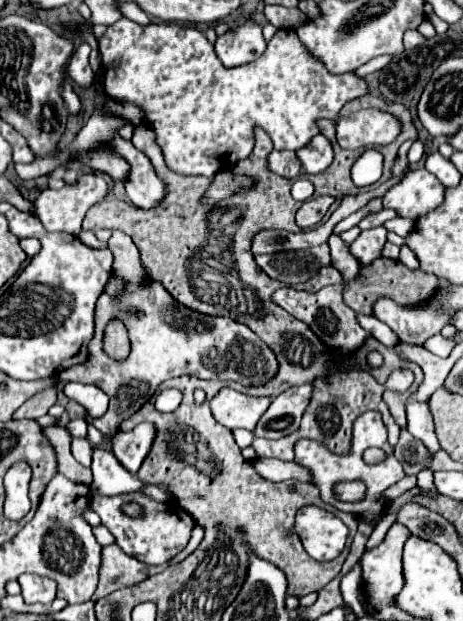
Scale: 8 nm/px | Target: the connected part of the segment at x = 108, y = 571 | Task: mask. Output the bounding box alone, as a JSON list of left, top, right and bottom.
[91,544,186,602]

